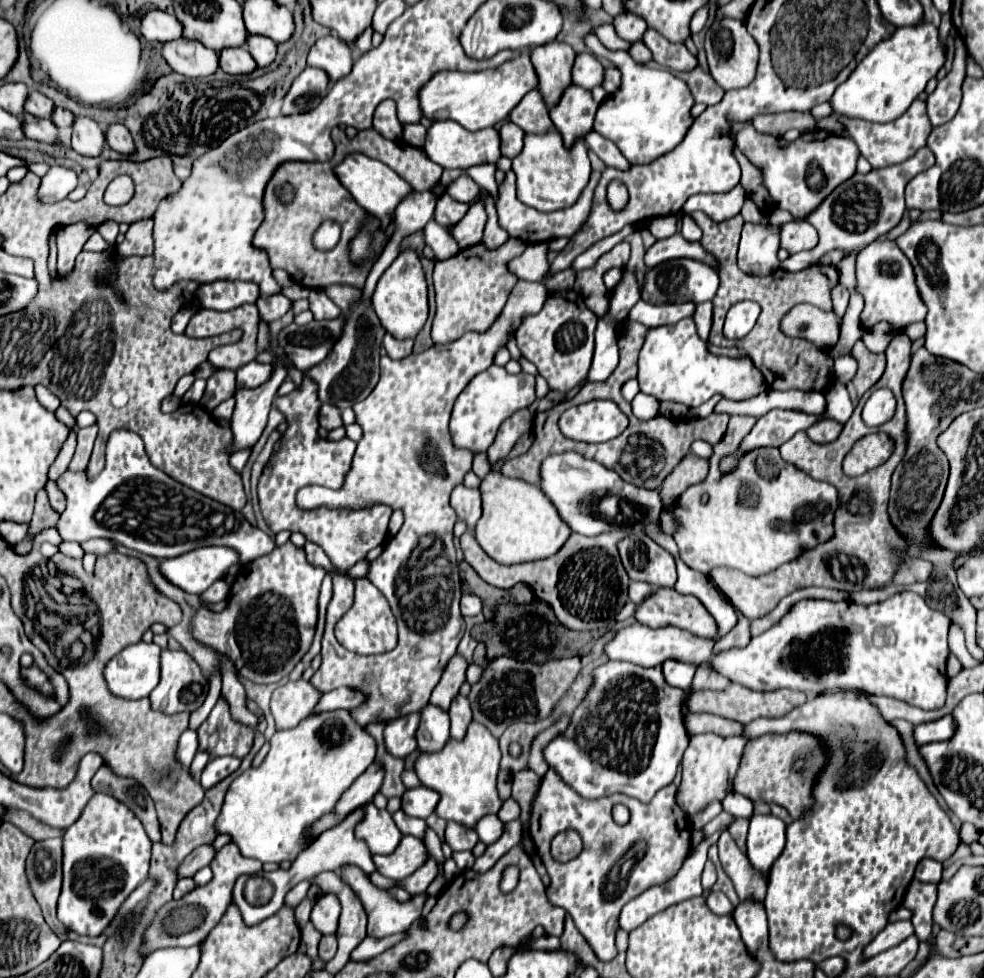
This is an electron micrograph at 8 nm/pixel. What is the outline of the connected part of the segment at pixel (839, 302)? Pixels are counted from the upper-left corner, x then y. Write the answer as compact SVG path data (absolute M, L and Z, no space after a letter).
M840 282L832 289L833 308L847 308L850 294Z

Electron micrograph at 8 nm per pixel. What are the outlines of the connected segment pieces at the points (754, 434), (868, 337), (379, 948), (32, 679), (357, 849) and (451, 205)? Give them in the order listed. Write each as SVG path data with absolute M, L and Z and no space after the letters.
M780 408L770 410L754 424L752 432L740 442L738 450L720 460L720 470L726 474L734 472L738 468L740 458L754 448L766 448L766 446L780 448L798 430L808 430L810 424L814 424L814 420L818 420L818 414L806 414L798 410L780 410Z
M880 322L876 326L872 326L870 330L864 330L864 344L870 352L884 352L884 348L890 344L890 340L900 334L900 330L896 326L892 326L890 322Z
M404 932L404 934L394 934L394 936L388 936L388 938L382 938L382 940L374 940L374 938L370 938L370 936L366 936L354 950L352 950L352 960L354 962L364 962L364 960L370 960L370 958L374 958L374 956L378 956L378 954L382 954L384 950L388 950L390 946L394 946L394 944L398 944L400 940L404 940L408 934Z
M36 666L22 668L22 674L24 674L24 678L26 678L26 682L28 682L30 686L38 688L38 690L40 690L40 692L44 692L44 694L52 694L52 686L50 686L50 682L48 682L46 674L44 674L44 672L40 672Z
M364 804L362 808L356 808L350 816L346 816L346 820L342 820L342 824L338 824L338 828L330 828L330 832L322 832L322 836L318 836L318 840L316 840L308 850L304 850L304 852L298 856L298 860L294 860L294 864L292 864L290 870L260 872L260 876L266 876L266 878L274 884L274 896L272 896L272 900L270 900L268 904L264 904L264 906L250 906L250 904L244 900L244 884L246 884L246 880L248 880L248 876L240 876L240 878L236 880L236 884L234 884L234 904L238 904L238 910L240 910L242 918L244 918L244 924L246 924L246 926L254 926L254 924L260 924L262 920L266 920L268 916L274 916L274 912L278 912L278 910L284 906L284 896L286 896L288 890L292 890L298 882L302 882L302 880L306 880L306 878L310 880L310 878L314 878L316 874L320 874L320 872L324 872L324 870L338 870L338 868L344 866L344 864L356 864L356 866L360 866L366 874L376 872L370 850L366 848L364 840L356 836L356 824L362 820L364 808L366 808L366 804Z
M442 194L438 198L438 204L436 204L436 212L434 212L434 220L444 226L444 228L452 228L454 224L458 224L462 220L462 216L466 216L468 212L468 204L462 204L462 202L456 202L452 200L448 194Z

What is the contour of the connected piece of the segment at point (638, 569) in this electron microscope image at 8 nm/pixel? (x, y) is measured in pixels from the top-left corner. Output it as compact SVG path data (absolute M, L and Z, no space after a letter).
M632 534L618 544L622 564L630 580L650 582L656 588L674 588L674 556L646 534Z

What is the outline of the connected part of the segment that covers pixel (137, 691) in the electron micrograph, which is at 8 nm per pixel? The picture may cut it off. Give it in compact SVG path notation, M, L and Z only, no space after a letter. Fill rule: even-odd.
M138 642L116 654L104 670L112 694L138 700L148 696L160 680L160 648Z

